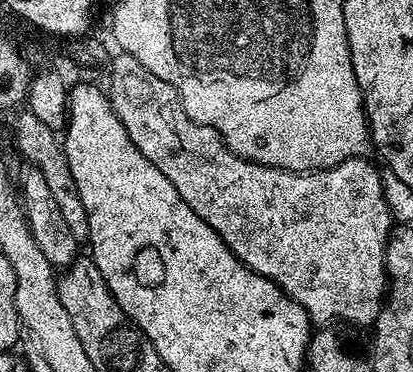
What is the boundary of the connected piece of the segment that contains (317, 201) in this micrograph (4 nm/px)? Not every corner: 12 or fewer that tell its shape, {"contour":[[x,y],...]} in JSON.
{"contour":[[122,52],[137,152],[312,323],[370,327],[393,215],[366,157],[245,160]]}

